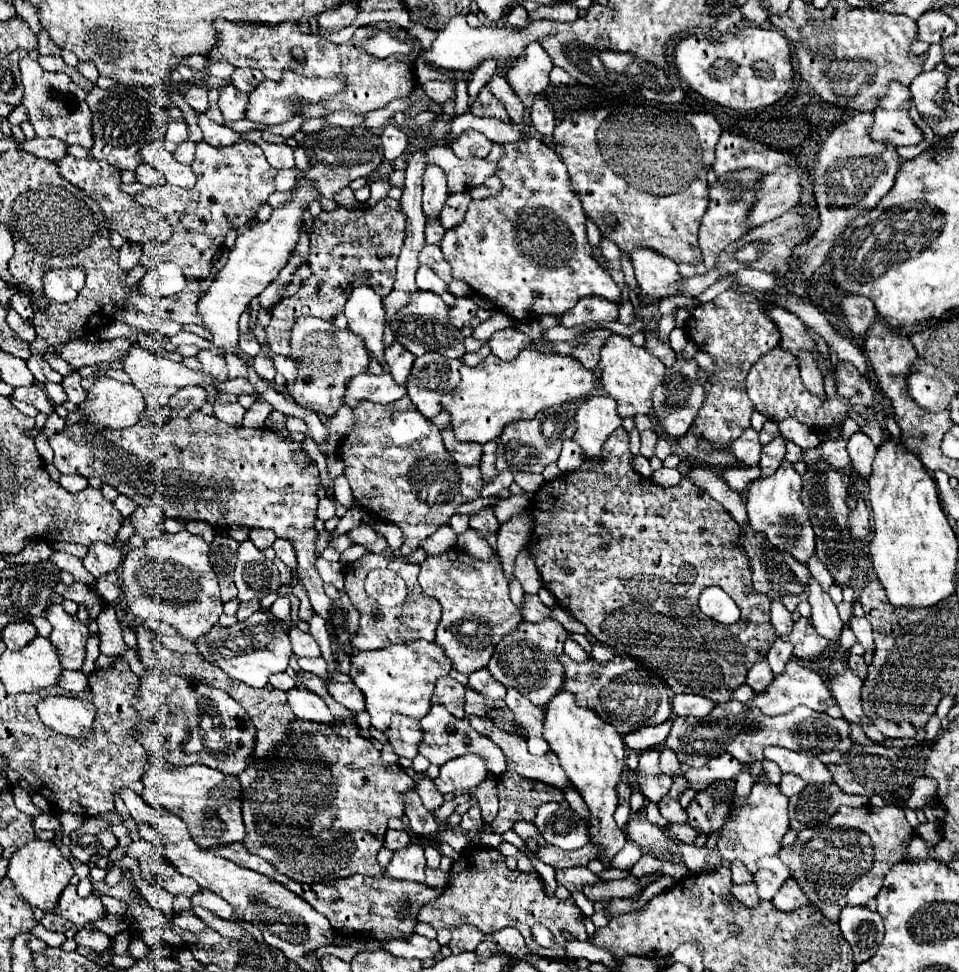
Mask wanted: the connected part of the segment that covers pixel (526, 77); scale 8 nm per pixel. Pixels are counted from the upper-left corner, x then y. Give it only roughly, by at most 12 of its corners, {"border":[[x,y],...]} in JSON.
{"border":[[538,43],[526,59],[512,63],[508,85],[526,109],[530,125],[534,99],[548,87],[550,57]]}

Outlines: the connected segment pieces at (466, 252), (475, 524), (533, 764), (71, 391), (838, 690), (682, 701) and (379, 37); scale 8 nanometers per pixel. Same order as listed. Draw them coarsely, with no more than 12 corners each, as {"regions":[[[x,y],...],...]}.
{"regions":[[[502,147],[496,197],[440,243],[516,321],[620,301],[566,165]],[[482,509],[470,519],[480,537],[498,533],[500,523],[492,509]],[[464,715],[506,755],[506,765],[522,777],[562,789],[568,783],[558,757],[534,757],[526,739],[506,733],[488,719]],[[78,371],[64,377],[68,401],[82,403],[86,397]],[[850,669],[830,681],[848,723],[872,725],[862,711],[862,681]],[[674,695],[672,711],[706,717],[714,701],[698,695]],[[376,31],[366,51],[376,57],[406,53],[410,41],[390,31]]]}

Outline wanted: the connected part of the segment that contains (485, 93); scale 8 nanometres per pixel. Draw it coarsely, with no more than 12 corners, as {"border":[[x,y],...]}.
{"border":[[488,87],[478,93],[470,111],[476,117],[510,121]]}

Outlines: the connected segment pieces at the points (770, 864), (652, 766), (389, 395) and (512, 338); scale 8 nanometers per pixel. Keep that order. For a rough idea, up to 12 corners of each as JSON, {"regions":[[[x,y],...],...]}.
{"regions":[[[762,857],[754,873],[760,899],[772,899],[790,877],[778,857]],[[644,751],[638,783],[644,797],[658,803],[672,779],[658,769],[658,751]],[[364,371],[346,389],[346,405],[386,403],[407,395],[388,373]],[[520,329],[496,331],[488,341],[500,359],[514,359],[532,339]]]}

